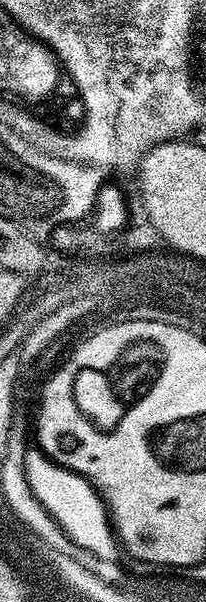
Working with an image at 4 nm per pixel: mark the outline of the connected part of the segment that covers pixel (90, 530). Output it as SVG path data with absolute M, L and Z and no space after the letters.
M28 446L25 448L25 472L35 498L80 551L88 550L95 560L109 560L121 564L121 546L107 534L107 520L111 520L109 512L113 510L113 506L109 504L103 489L95 486L94 479L85 476L83 470L76 466L67 465L65 462L55 464L47 452L33 452Z

